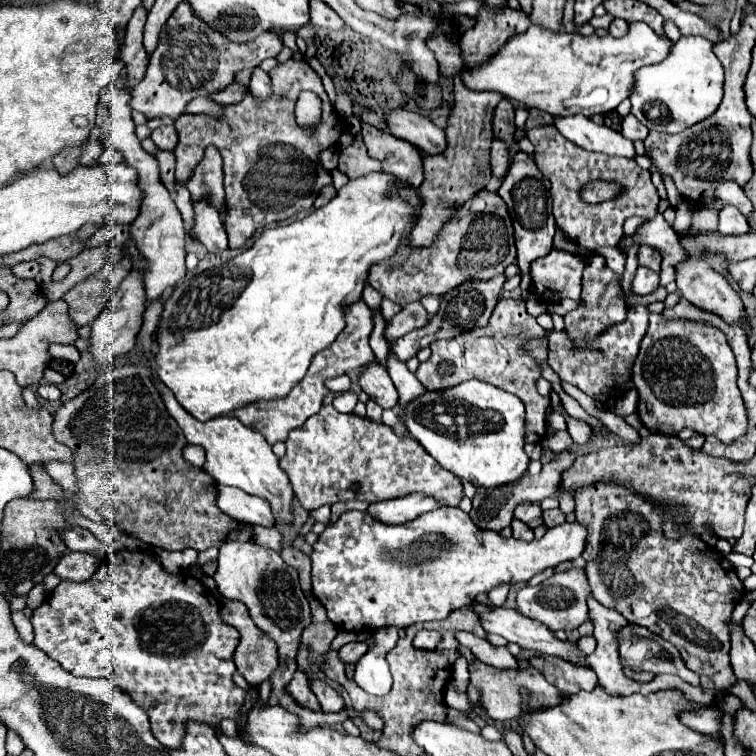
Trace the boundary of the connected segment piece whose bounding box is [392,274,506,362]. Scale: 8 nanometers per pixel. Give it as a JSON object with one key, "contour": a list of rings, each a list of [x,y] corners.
{"contour":[[[498,274],[490,280],[470,280],[468,284],[460,284],[458,288],[452,288],[450,292],[446,292],[444,296],[440,296],[440,310],[438,314],[428,320],[426,326],[418,328],[418,330],[412,330],[408,336],[402,336],[400,340],[396,340],[396,344],[392,344],[392,354],[400,360],[400,362],[406,362],[408,358],[416,356],[418,350],[430,346],[434,340],[440,340],[440,338],[454,338],[456,332],[460,332],[462,328],[474,328],[474,326],[486,326],[490,316],[492,316],[492,310],[502,294],[502,288],[504,288],[504,282],[506,282],[506,276],[504,274]]]}

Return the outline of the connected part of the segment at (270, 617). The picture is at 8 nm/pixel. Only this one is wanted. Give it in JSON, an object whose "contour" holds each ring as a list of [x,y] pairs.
{"contour":[[[242,522],[242,528],[232,530],[228,534],[228,540],[220,546],[218,570],[214,574],[214,582],[222,596],[240,600],[242,604],[246,604],[254,624],[260,630],[264,630],[268,636],[272,636],[272,640],[276,640],[276,644],[278,644],[280,666],[272,674],[272,694],[270,694],[268,702],[280,704],[282,708],[296,712],[300,716],[300,720],[304,720],[304,728],[312,728],[312,724],[343,723],[349,717],[347,710],[338,713],[308,712],[304,708],[296,708],[296,702],[288,696],[288,692],[284,692],[284,684],[288,684],[288,680],[296,672],[296,652],[300,646],[300,636],[302,636],[304,628],[308,628],[312,624],[310,604],[308,604],[304,592],[300,590],[296,568],[286,564],[276,550],[256,544],[252,528],[246,522]]]}

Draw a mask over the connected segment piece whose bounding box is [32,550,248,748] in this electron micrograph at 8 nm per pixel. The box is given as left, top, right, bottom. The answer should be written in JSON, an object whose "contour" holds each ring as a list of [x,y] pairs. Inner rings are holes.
{"contour":[[[116,552],[112,554],[112,558],[106,558],[100,568],[96,570],[96,574],[86,580],[86,582],[74,582],[74,580],[62,580],[54,592],[42,602],[40,608],[34,610],[32,614],[32,626],[34,626],[34,646],[44,650],[50,658],[54,658],[56,662],[62,664],[62,668],[74,676],[84,676],[84,678],[108,678],[112,680],[122,692],[126,692],[140,708],[146,710],[150,724],[152,724],[152,732],[156,736],[156,740],[162,746],[168,748],[180,748],[184,734],[186,734],[186,724],[192,722],[204,722],[208,726],[218,726],[222,720],[234,720],[238,722],[240,716],[240,708],[246,704],[246,696],[248,690],[238,688],[232,680],[236,666],[232,660],[232,654],[236,650],[238,644],[238,632],[232,630],[228,624],[224,624],[218,616],[218,598],[202,584],[200,578],[196,578],[194,574],[188,572],[180,572],[180,574],[170,574],[164,570],[164,566],[154,558],[152,552]]]}

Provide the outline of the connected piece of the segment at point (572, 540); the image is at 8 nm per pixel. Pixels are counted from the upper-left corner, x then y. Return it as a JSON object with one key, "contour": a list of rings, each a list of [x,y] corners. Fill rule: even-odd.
{"contour":[[[436,508],[432,512],[426,512],[422,516],[418,516],[416,520],[408,522],[408,524],[380,524],[378,520],[372,520],[372,516],[368,516],[368,512],[346,512],[338,518],[336,524],[328,524],[326,530],[318,536],[316,544],[312,546],[312,590],[314,596],[322,602],[322,606],[326,608],[326,614],[330,618],[330,622],[334,626],[338,626],[340,630],[346,632],[370,632],[382,626],[410,626],[416,622],[428,622],[428,620],[442,620],[448,616],[448,612],[468,606],[480,592],[490,592],[492,588],[500,586],[500,584],[526,584],[530,582],[530,578],[546,568],[554,568],[556,564],[564,562],[564,560],[574,560],[578,558],[578,554],[584,550],[584,542],[586,542],[586,528],[580,526],[578,522],[564,522],[556,528],[550,528],[542,540],[532,540],[532,542],[524,542],[524,540],[516,540],[516,538],[502,538],[498,532],[492,530],[480,530],[476,528],[476,524],[472,522],[472,518],[460,510],[460,508]]]}

